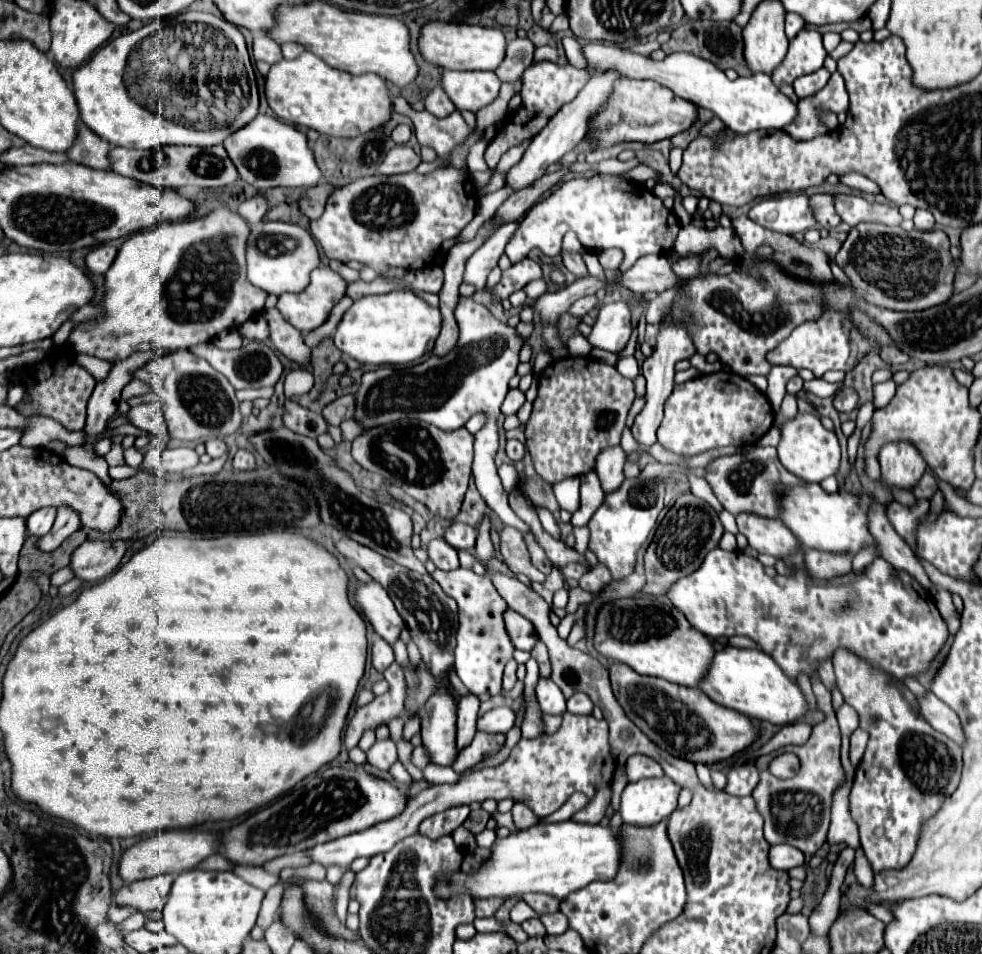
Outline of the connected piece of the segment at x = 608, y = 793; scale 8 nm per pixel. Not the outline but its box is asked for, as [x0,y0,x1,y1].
[572,787,612,823]

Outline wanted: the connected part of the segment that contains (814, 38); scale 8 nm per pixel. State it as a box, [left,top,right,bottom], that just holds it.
[772,29,826,103]

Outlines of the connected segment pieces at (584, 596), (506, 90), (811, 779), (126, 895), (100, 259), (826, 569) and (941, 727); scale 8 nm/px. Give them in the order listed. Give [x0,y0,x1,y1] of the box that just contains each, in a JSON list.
[[568,586,593,614],[476,83,520,129],[752,677,844,857],[112,875,174,913],[86,243,118,273],[806,549,852,579],[918,693,966,747]]

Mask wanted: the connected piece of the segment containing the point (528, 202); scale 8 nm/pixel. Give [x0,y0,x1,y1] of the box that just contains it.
[492,171,568,231]

